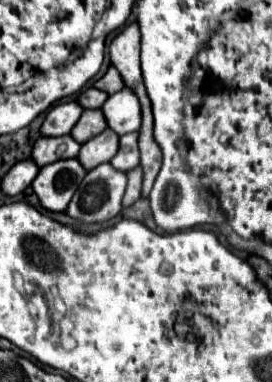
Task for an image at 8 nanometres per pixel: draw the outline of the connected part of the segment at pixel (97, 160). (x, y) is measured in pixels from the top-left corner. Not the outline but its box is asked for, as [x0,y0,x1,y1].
[78,128,120,170]

